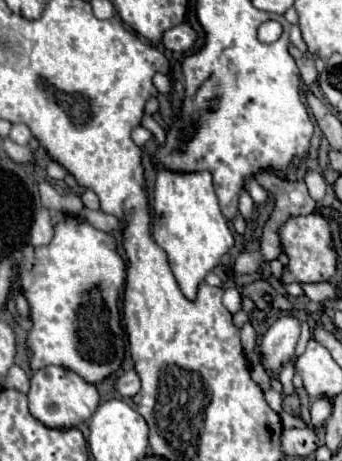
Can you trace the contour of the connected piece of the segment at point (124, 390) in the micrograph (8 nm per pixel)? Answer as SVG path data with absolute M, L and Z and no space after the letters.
M135 370L131 372L125 372L119 380L117 380L117 390L121 396L135 396L141 388L141 382L139 382L139 376Z

